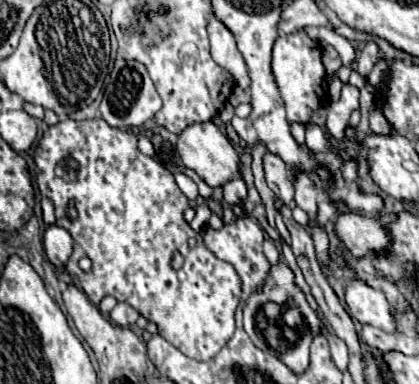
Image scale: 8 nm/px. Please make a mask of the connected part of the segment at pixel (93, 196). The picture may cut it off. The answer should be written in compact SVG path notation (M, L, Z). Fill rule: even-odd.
M102 118L98 120L64 120L50 126L36 150L36 182L42 196L50 198L56 208L56 224L66 228L74 240L74 254L66 264L66 270L80 280L82 292L98 306L98 302L110 294L118 302L134 306L146 320L158 326L158 334L174 344L182 354L196 360L210 360L220 352L220 348L232 338L234 312L240 302L242 284L238 272L224 260L216 258L204 244L202 234L194 232L184 220L184 210L188 208L188 198L180 192L170 170L138 150L138 136L122 132L108 126ZM68 200L76 202L78 218L68 220L64 210ZM196 238L196 248L190 248L188 240ZM182 252L184 266L174 270L170 266L172 254ZM88 256L94 264L92 272L86 274L78 268L78 260Z

